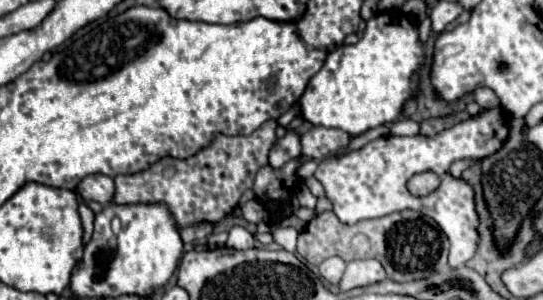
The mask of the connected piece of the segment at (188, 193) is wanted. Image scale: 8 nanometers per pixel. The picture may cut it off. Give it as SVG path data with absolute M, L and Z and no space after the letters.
M269 120L251 136L217 134L209 148L187 160L163 158L151 168L115 178L115 204L165 204L179 230L199 222L219 222L233 212L241 194L253 186L257 170L267 164L267 154L275 144L277 122Z

